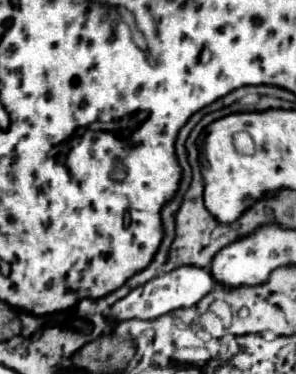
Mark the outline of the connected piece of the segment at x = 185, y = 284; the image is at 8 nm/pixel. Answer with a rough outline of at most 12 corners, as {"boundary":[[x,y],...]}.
{"boundary":[[181,266],[131,290],[107,318],[157,320],[195,306],[215,282]]}

